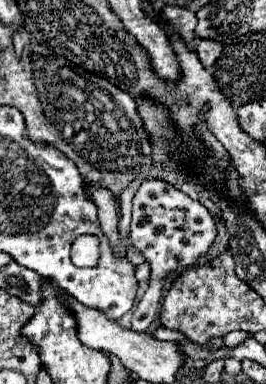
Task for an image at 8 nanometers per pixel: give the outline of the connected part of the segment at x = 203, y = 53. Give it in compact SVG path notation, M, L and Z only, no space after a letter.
M201 39L201 41L197 41L197 49L195 49L195 51L197 51L201 63L203 63L205 67L209 67L209 65L213 65L215 59L219 57L221 45L215 43L213 39Z

